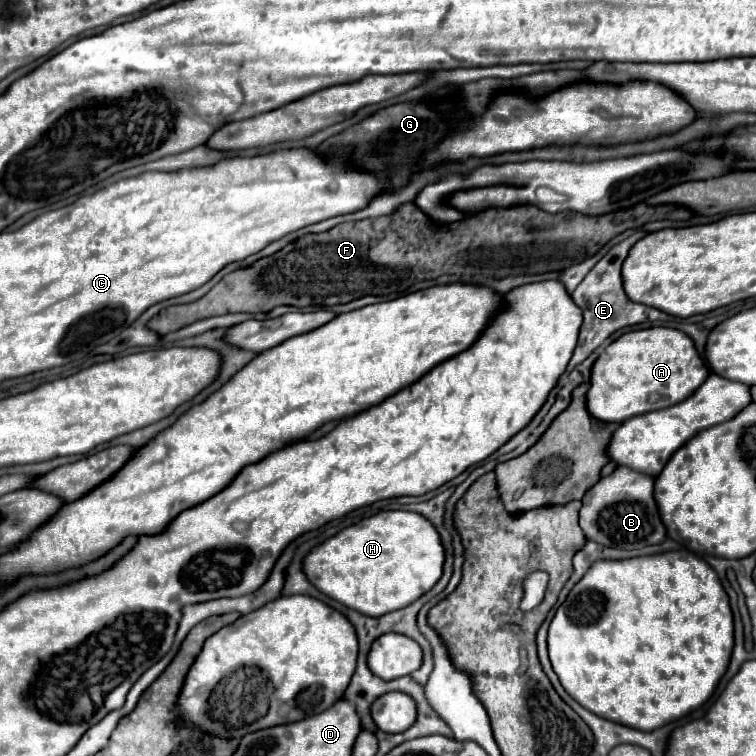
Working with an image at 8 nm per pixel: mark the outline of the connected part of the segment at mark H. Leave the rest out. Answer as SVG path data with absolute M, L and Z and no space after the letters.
M405 510L379 512L365 518L303 558L307 580L325 596L365 616L383 616L415 602L441 578L443 546L439 534L423 516Z

